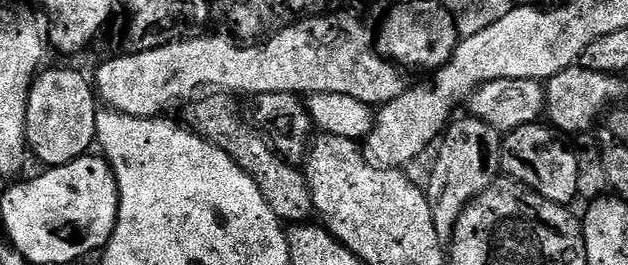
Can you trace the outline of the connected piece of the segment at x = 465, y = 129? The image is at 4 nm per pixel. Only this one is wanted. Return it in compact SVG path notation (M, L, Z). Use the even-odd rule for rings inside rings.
M456 117L441 135L435 154L435 171L425 182L429 208L433 212L433 224L437 224L437 236L444 240L454 239L461 216L476 201L478 194L486 195L495 182L495 174L487 170L498 163L503 149L500 131L493 129L480 118ZM439 149L439 151L437 151ZM475 198L475 199L474 199Z

